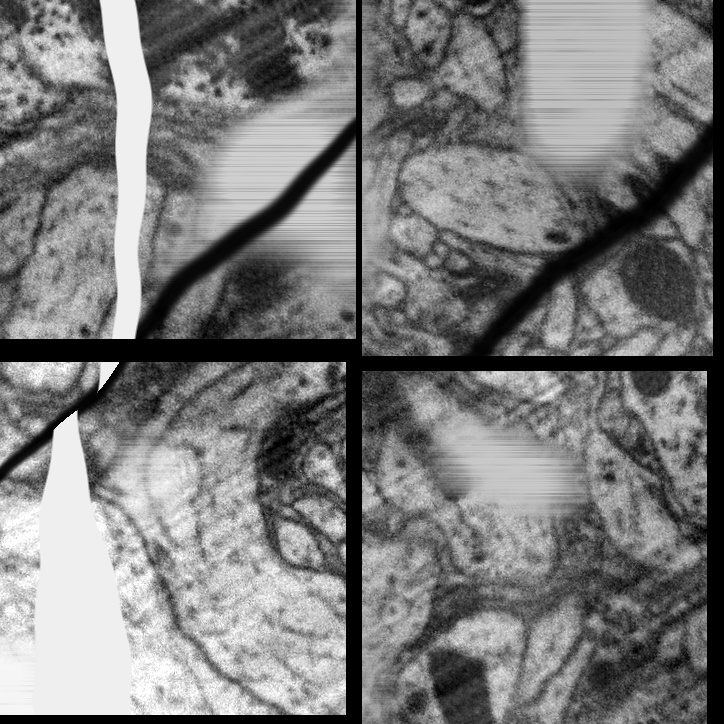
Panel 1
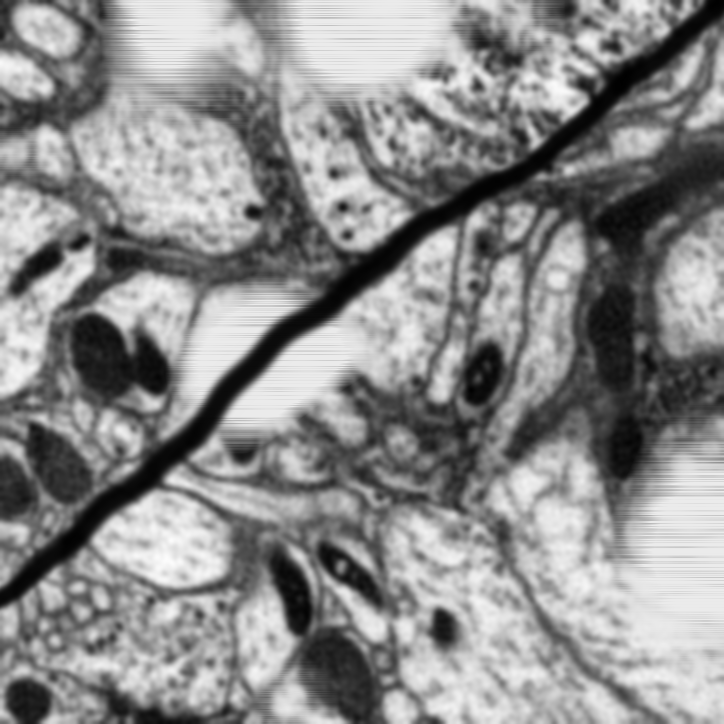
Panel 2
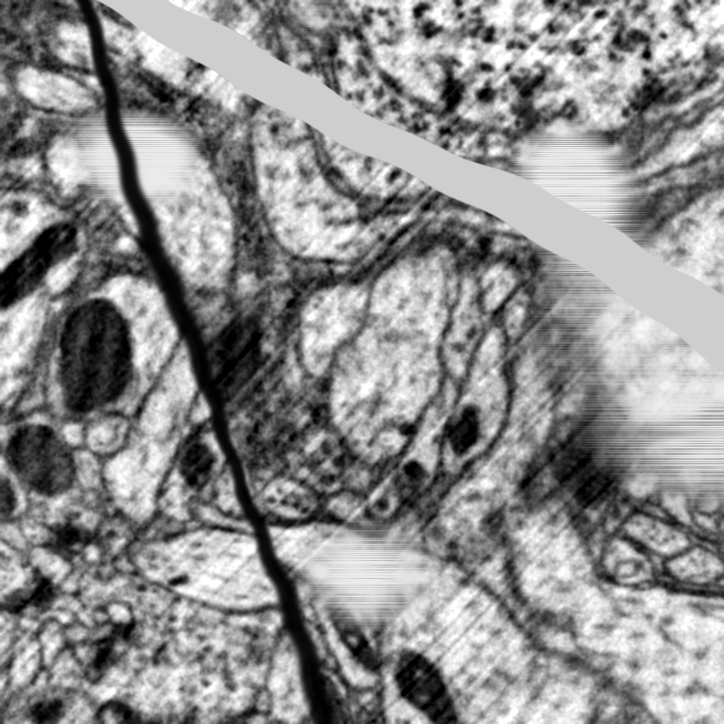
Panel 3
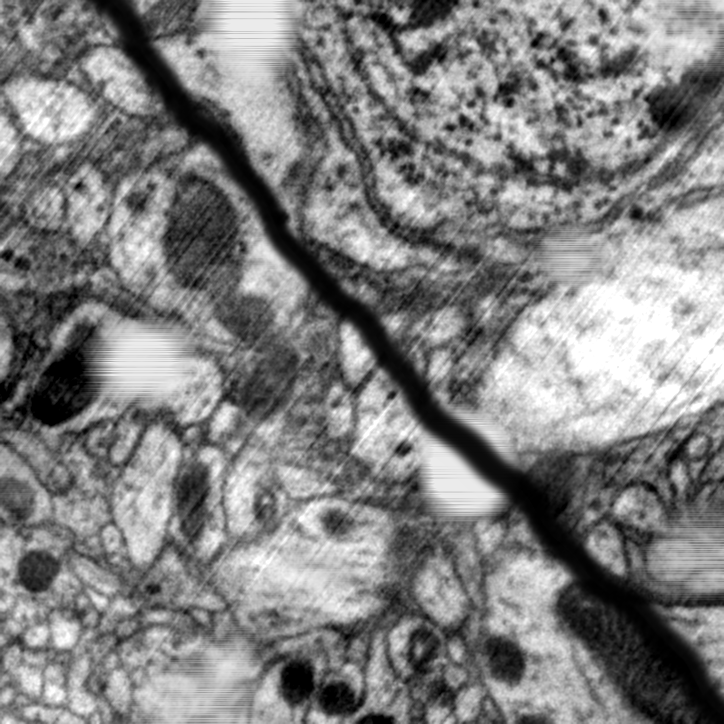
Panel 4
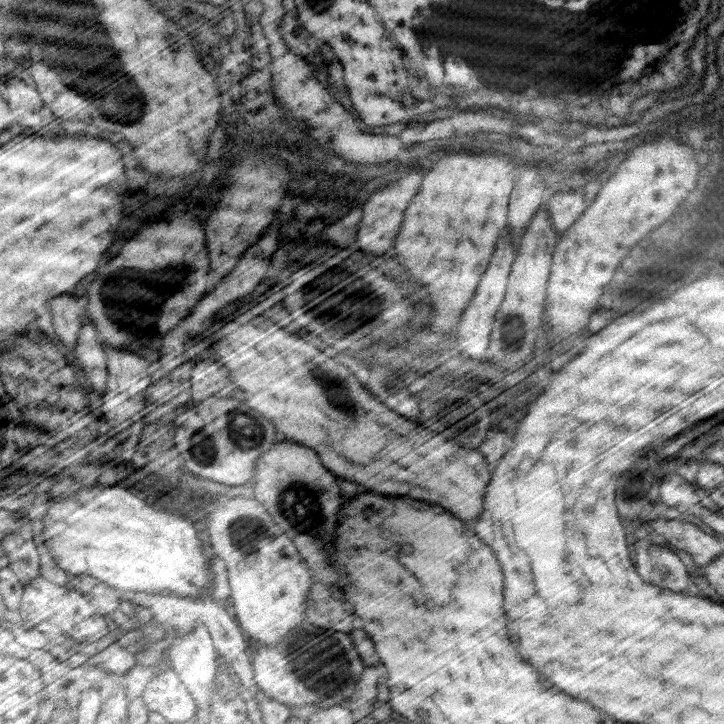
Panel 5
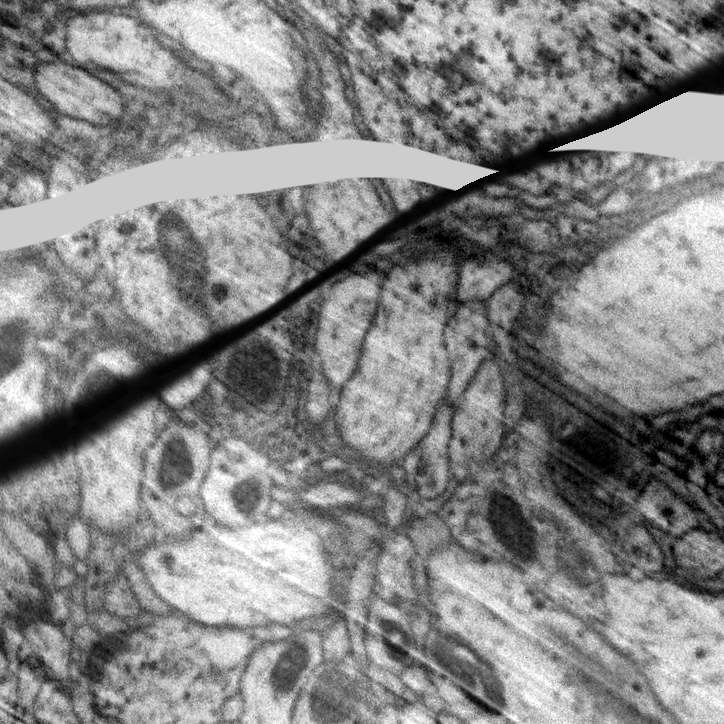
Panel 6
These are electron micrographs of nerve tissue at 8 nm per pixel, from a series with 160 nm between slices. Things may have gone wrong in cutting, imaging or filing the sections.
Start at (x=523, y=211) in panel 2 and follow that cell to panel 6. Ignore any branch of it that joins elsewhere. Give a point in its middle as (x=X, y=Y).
(x=480, y=276)

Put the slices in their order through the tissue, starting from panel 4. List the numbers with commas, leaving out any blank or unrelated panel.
4, 6, 3, 2, 1, 5

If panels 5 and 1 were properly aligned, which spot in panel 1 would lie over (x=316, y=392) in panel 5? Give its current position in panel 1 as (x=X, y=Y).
(x=660, y=39)

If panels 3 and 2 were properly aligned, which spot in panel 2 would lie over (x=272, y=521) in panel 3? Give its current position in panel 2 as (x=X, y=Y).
(x=287, y=483)

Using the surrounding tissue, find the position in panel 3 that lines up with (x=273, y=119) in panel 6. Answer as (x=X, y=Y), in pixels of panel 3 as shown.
(x=240, y=152)

